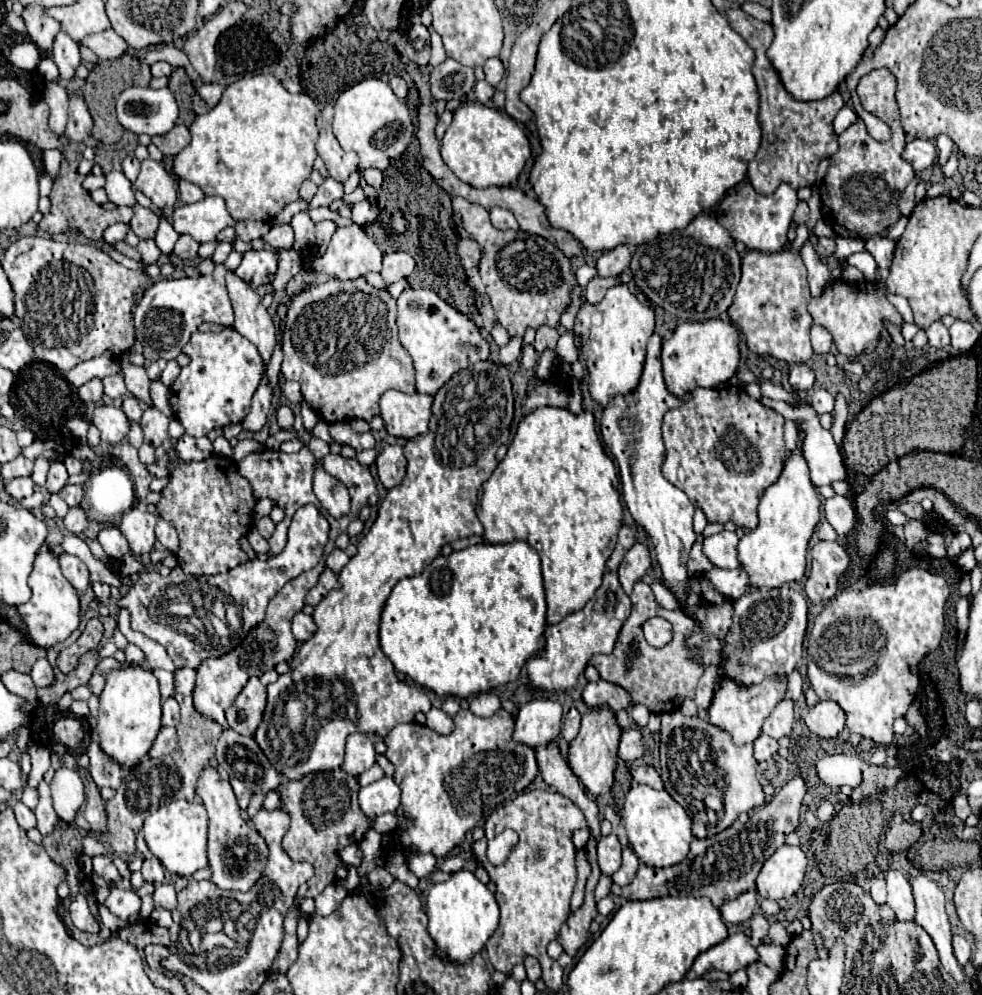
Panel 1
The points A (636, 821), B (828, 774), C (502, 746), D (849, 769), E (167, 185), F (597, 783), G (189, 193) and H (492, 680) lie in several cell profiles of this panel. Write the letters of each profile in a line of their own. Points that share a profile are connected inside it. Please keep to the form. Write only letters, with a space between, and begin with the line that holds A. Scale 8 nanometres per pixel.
A
B D
C
E
F
G
H

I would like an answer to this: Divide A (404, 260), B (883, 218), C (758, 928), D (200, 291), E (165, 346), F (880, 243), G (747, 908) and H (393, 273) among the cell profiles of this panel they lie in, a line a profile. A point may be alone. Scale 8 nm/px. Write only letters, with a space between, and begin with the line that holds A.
A H
B
C
D E
F
G

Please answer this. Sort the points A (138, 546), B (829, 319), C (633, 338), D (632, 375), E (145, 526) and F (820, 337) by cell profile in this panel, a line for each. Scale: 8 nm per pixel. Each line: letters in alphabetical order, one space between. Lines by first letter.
A E
B
C D
F

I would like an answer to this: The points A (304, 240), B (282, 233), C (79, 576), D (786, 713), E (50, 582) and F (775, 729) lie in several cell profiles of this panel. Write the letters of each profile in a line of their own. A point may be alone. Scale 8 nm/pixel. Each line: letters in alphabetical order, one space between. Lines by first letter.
A
B
C
D F
E

